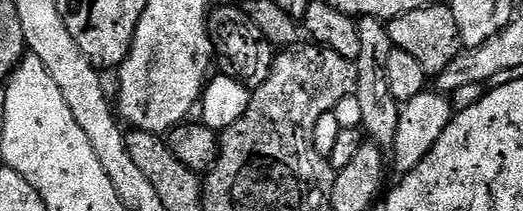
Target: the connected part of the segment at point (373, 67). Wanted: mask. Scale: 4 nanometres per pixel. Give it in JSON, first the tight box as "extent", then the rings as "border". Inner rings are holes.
{"extent":[356,16,400,150],"border":[[[371,16],[358,20],[358,33],[360,54],[356,61],[356,95],[360,102],[361,131],[377,144],[379,149],[390,150],[393,149],[396,126],[400,122],[400,105],[396,98],[392,98],[392,90],[388,90],[386,77],[388,54],[392,54],[395,46],[388,38],[386,24]]]}

